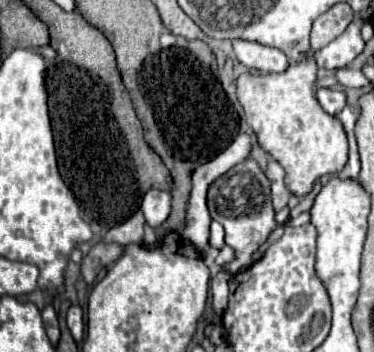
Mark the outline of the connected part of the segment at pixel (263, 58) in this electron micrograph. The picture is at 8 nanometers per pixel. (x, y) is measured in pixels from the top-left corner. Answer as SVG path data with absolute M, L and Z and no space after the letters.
M233 40L233 50L235 56L241 64L245 64L247 68L259 70L259 72L273 72L273 70L285 70L285 66L289 64L287 56L281 54L281 50L271 48L271 46L263 46L259 42L249 42L249 40Z

